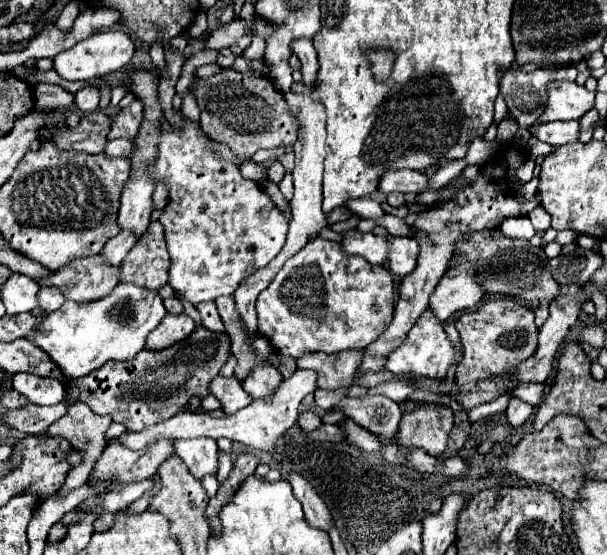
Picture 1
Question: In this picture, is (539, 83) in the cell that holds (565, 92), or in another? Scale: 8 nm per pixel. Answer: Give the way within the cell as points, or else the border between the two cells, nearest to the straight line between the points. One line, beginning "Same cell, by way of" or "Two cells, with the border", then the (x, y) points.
Two cells, with the border (531, 127), (545, 112), (550, 84), (563, 81), (575, 82)

